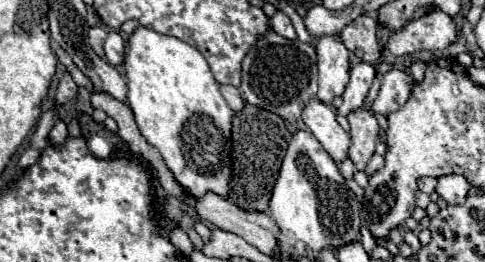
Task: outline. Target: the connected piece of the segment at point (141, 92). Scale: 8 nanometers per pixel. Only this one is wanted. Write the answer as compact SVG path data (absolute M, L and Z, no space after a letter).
M138 26L128 38L124 60L128 104L144 138L154 144L174 178L194 196L204 192L228 198L232 108L218 90L206 58L190 44Z

